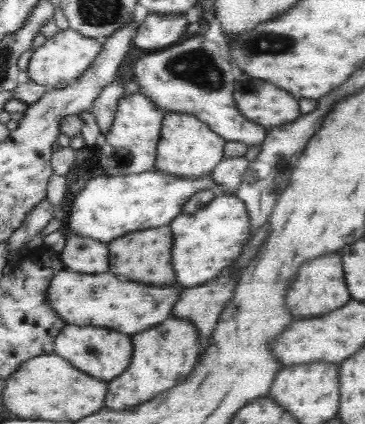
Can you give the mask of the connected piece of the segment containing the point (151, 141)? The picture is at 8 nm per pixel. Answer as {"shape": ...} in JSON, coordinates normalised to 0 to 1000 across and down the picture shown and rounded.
{"shape":[[[384,217],[345,222],[329,233],[310,297],[288,321],[285,340],[274,344],[271,384],[290,410],[367,413],[419,399],[447,267],[444,252]]]}

